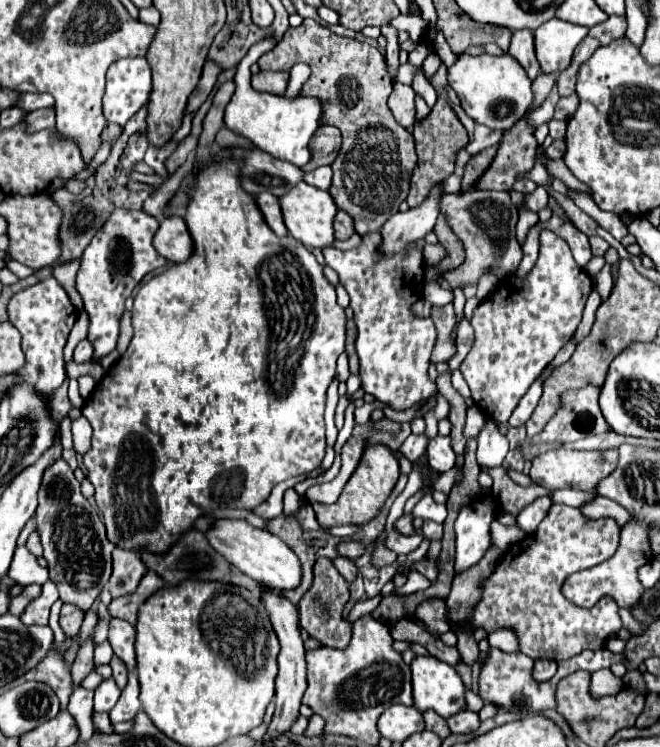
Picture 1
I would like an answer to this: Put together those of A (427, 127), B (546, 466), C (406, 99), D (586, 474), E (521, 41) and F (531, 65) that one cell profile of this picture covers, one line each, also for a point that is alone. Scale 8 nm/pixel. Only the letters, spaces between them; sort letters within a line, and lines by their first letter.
A
B D
C
E F

